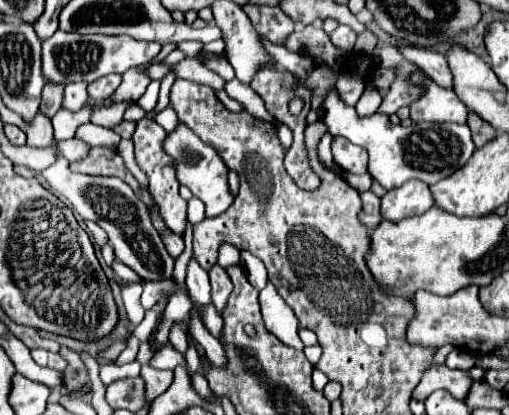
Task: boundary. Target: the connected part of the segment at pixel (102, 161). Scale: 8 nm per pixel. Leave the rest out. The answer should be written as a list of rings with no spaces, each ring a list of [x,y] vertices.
[[[91,148],[85,160],[73,162],[69,168],[73,172],[79,172],[79,174],[117,176],[117,178],[123,178],[123,182],[127,182],[135,192],[141,194],[145,190],[145,188],[139,186],[139,182],[135,180],[135,176],[125,168],[123,158],[117,152],[111,152],[107,148]]]

